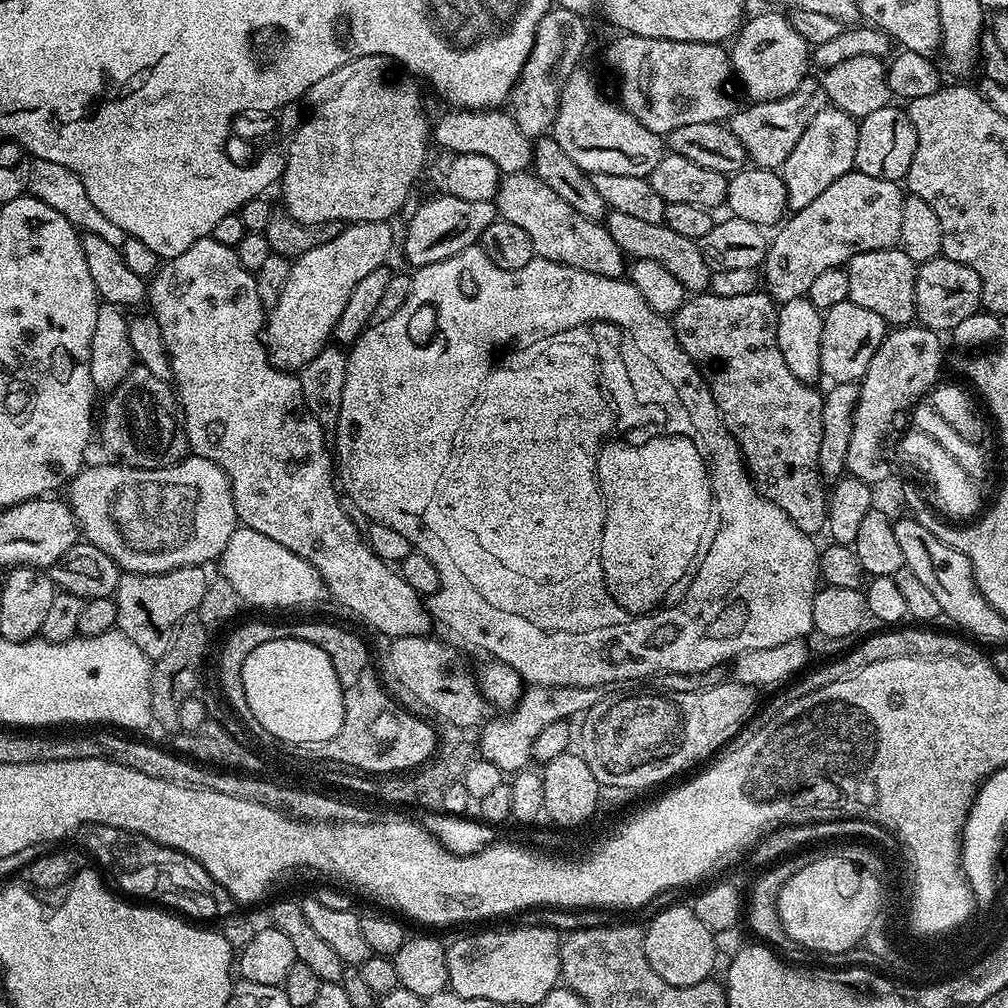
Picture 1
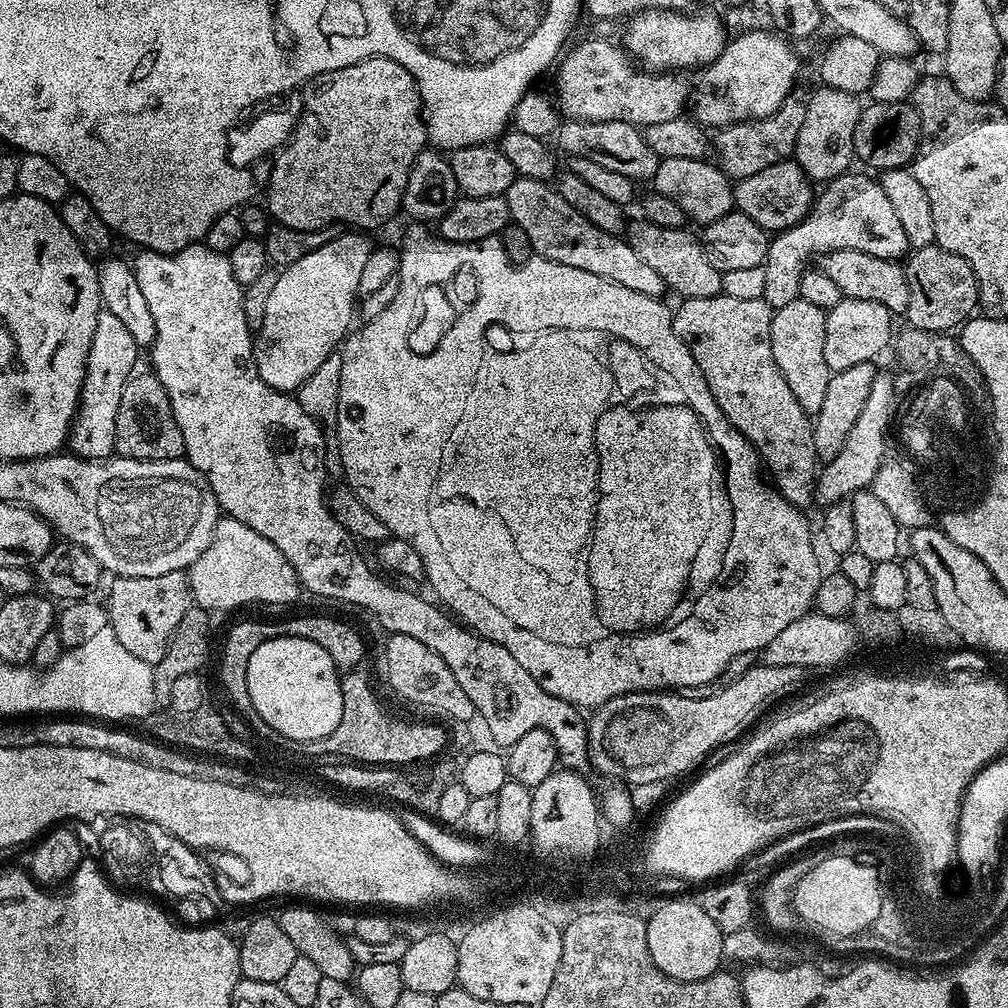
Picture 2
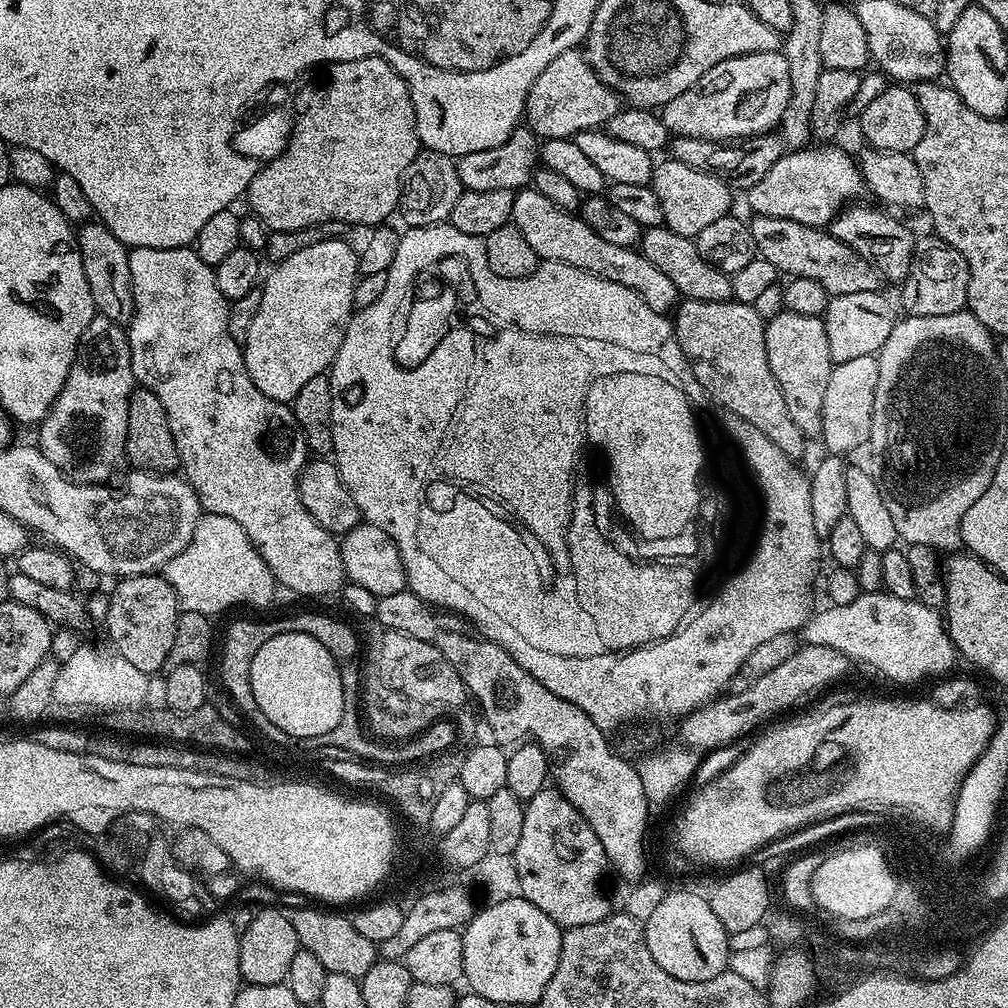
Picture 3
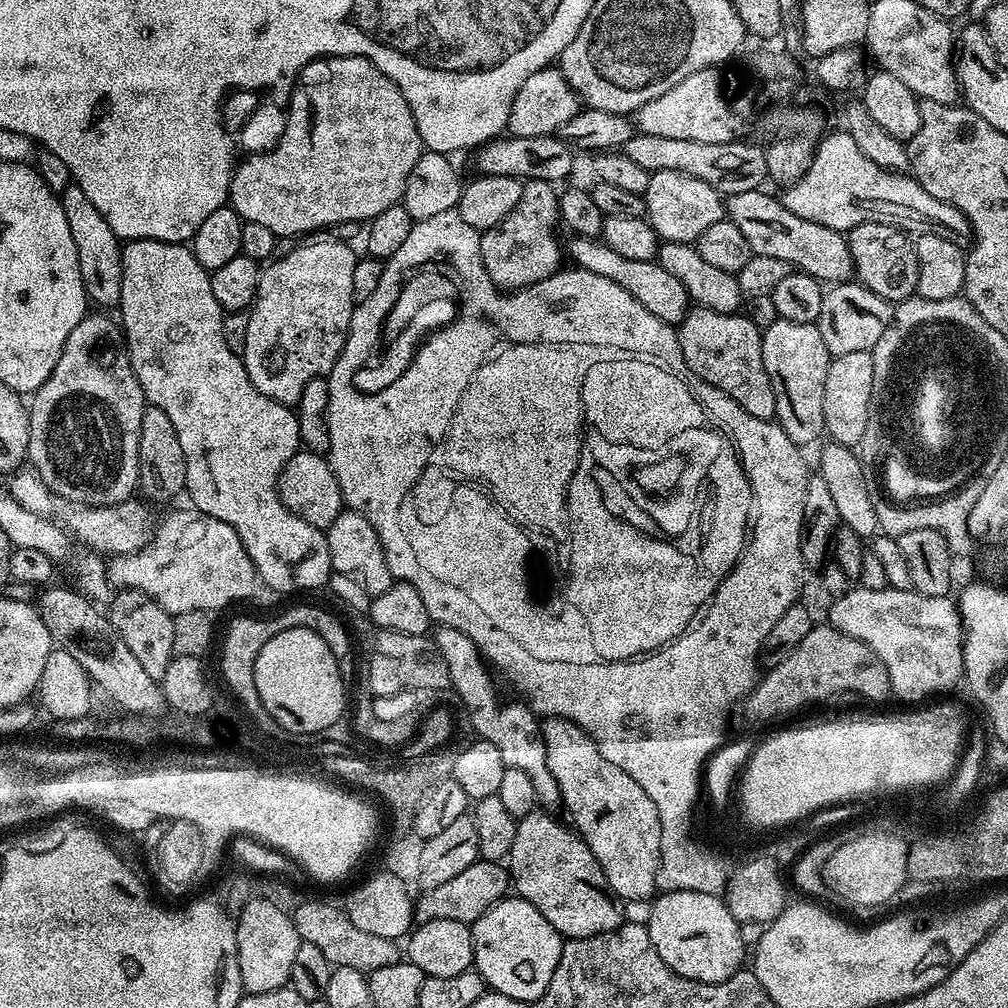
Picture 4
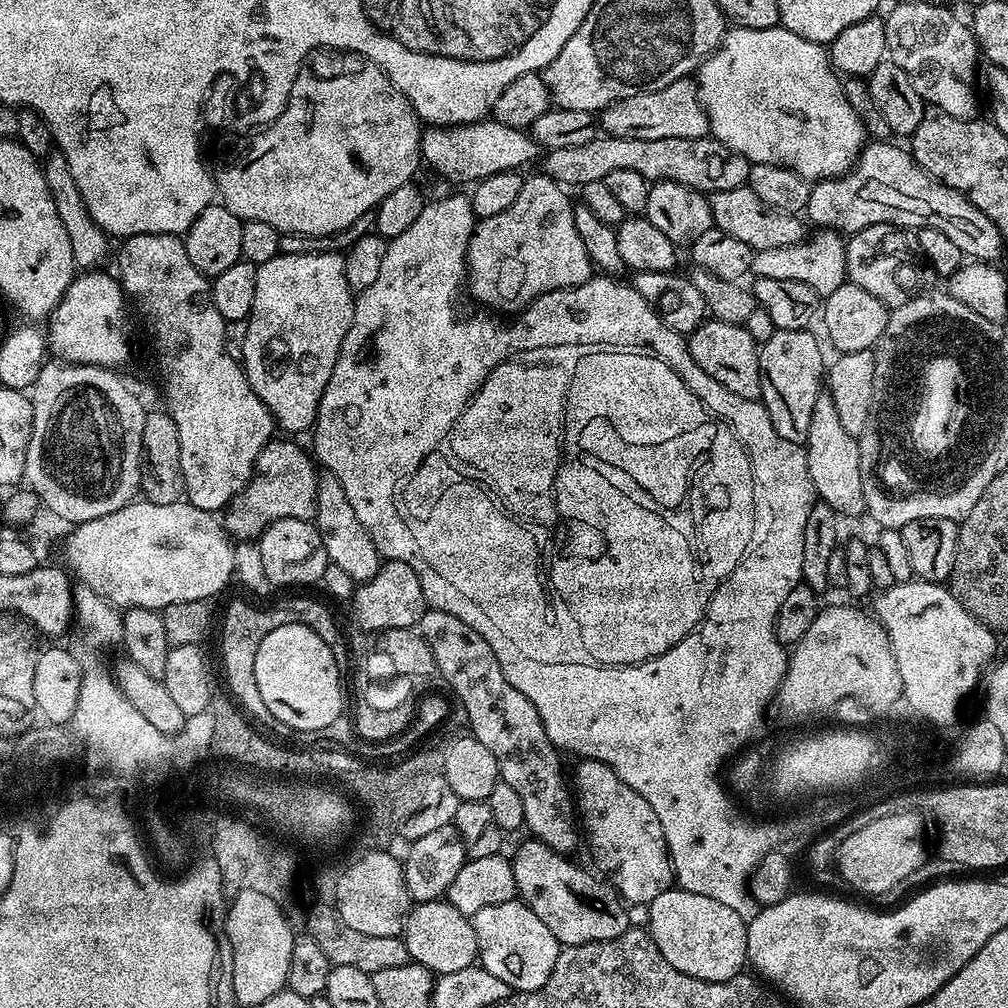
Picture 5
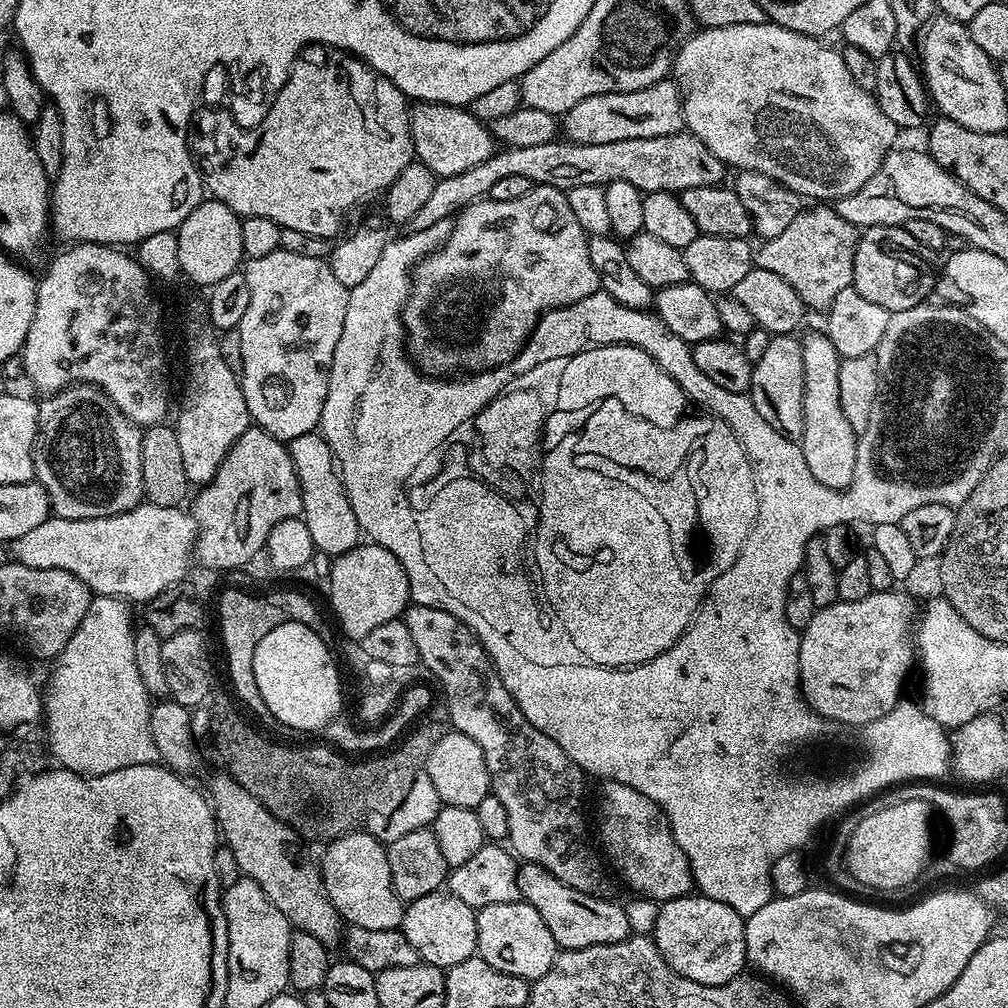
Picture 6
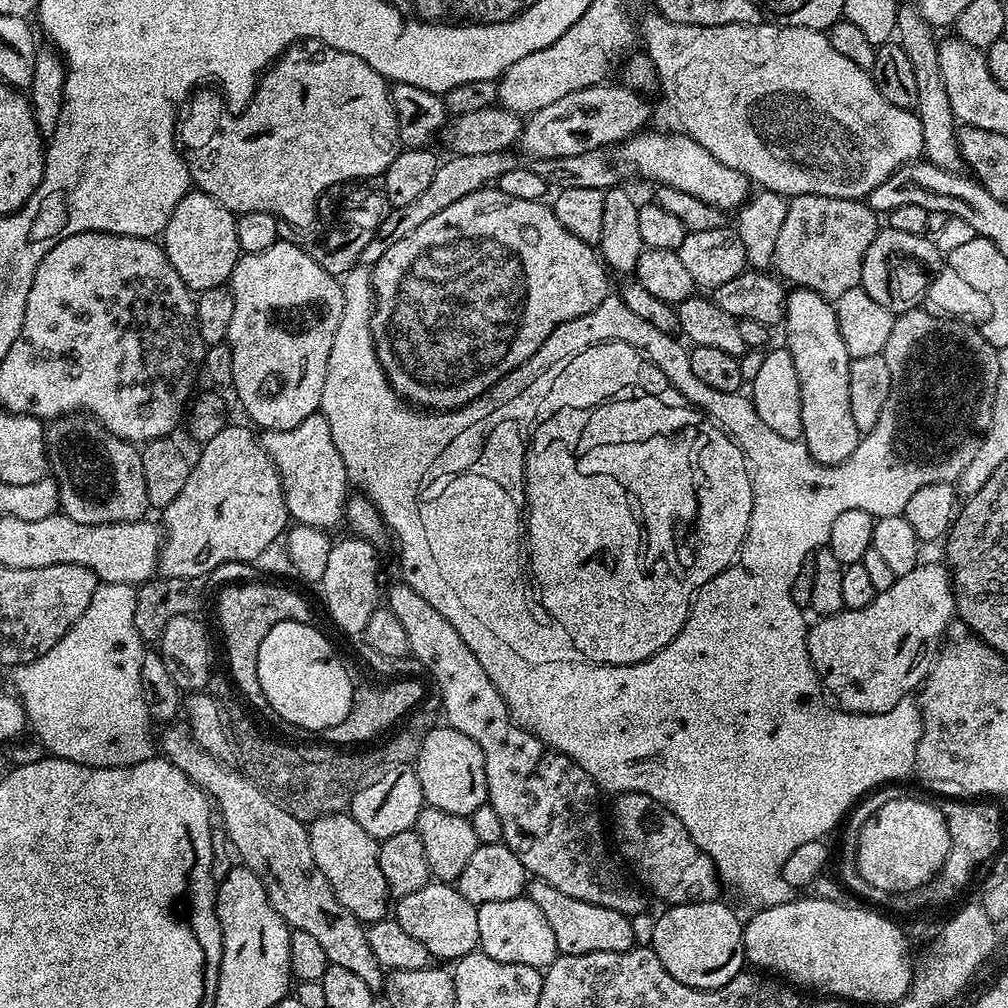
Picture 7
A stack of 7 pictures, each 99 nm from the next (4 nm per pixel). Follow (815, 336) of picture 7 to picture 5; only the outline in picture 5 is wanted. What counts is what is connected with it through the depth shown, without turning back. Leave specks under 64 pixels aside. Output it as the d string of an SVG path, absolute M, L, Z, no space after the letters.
M821 394L814 402L814 412L810 414L810 430L802 447L810 470L812 488L817 497L823 503L830 505L841 517L860 515L863 517L866 509L864 507L864 467L860 461L860 441L857 437L846 434L846 429L842 427L842 422L838 419L838 410L834 410L834 404L827 394Z

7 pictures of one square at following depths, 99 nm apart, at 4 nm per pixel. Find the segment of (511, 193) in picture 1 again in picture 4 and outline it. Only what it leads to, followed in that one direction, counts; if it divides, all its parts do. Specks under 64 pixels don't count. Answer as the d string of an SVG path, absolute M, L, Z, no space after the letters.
M573 235L571 239L572 241L566 244L566 252L567 255L568 252L572 255L571 263L575 267L590 270L590 274L602 274L602 278L610 278L610 282L622 286L622 290L634 294L634 298L638 298L638 302L642 302L642 306L646 306L646 310L650 310L650 314L662 318L662 322L673 326L679 326L682 323L690 307L686 286L682 286L682 282L678 282L678 278L674 278L666 270L662 270L659 262L656 260L634 262L634 258L626 258L624 255L610 250L610 246L606 246L603 239L600 238Z

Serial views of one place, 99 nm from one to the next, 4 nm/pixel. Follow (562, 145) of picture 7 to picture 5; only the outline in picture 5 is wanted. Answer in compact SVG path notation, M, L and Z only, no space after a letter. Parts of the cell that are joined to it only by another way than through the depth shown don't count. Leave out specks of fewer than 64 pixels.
M692 78L614 102L599 113L598 124L607 135L618 138L702 138L709 135L708 117L704 115L696 81Z

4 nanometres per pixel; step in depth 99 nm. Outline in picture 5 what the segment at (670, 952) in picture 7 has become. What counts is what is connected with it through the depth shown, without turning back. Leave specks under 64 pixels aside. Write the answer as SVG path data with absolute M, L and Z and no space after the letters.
M675 886L668 888L652 904L647 905L647 931L662 950L662 958L682 970L690 978L705 980L708 984L726 982L745 971L748 959L748 925L730 906L706 898L706 894L690 894Z

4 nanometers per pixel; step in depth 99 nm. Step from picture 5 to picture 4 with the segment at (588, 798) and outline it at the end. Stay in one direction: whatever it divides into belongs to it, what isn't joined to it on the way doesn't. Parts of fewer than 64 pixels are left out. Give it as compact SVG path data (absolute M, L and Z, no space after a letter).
M557 716L547 717L543 721L544 745L546 746L546 766L554 774L554 782L560 791L562 808L572 815L571 823L581 840L590 846L590 854L602 866L602 874L609 888L621 901L644 900L657 895L656 875L660 869L660 819L658 806L650 802L646 790L626 774L618 770L614 762L602 758L602 750L576 724Z

